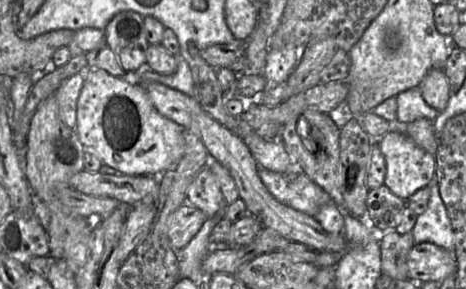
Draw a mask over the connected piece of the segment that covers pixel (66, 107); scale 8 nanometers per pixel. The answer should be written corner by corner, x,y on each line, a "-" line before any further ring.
84,73
66,79
54,92
60,114
65,124
76,131
77,101
84,84

